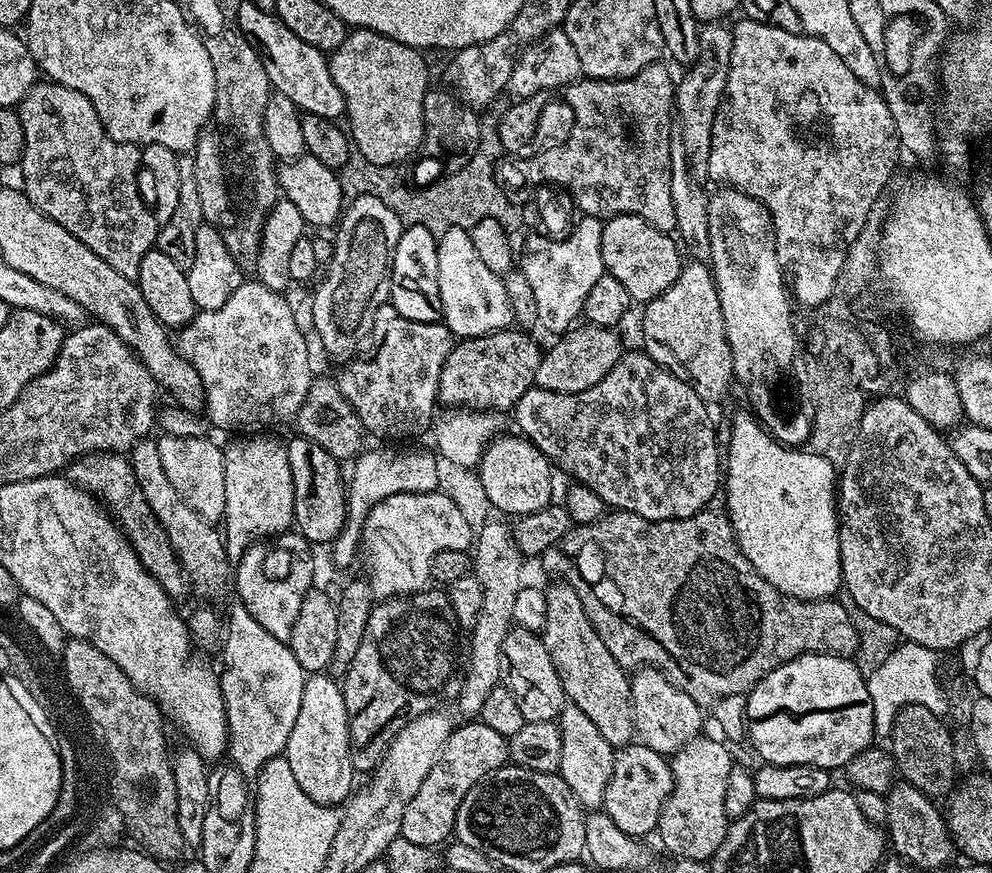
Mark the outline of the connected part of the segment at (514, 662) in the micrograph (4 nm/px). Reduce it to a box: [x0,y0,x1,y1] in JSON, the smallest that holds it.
[504,627,566,722]

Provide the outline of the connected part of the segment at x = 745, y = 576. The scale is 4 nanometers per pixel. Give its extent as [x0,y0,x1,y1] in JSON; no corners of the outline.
[591,508,859,706]

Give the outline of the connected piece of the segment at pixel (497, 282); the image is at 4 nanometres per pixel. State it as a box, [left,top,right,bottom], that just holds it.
[436,228,513,337]

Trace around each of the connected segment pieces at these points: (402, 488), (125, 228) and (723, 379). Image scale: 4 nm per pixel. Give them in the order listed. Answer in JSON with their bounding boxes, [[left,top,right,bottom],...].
[[330,448,441,568],[18,82,158,280],[643,262,734,402]]

